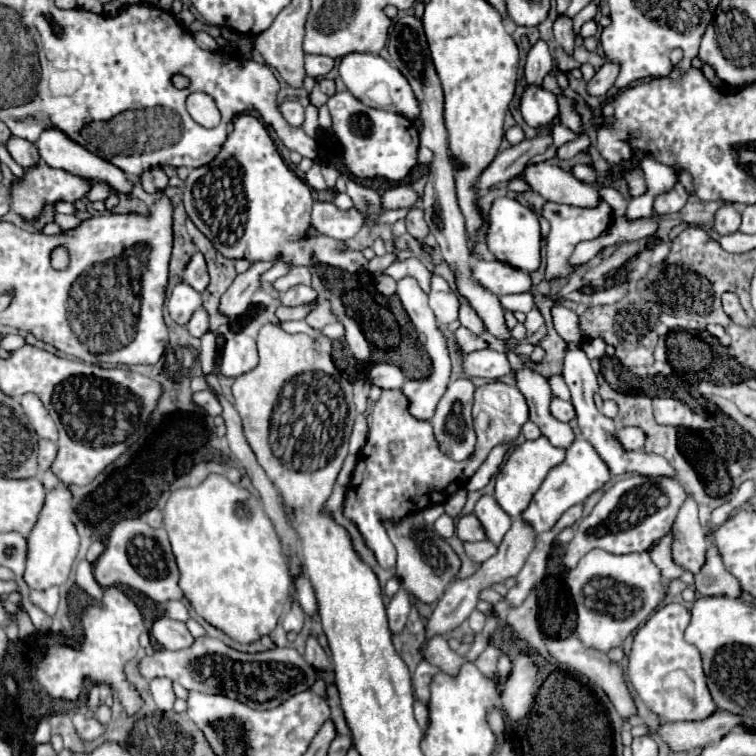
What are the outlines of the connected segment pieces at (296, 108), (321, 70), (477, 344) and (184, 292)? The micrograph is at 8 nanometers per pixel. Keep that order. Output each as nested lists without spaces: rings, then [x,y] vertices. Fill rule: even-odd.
[[[292,100],[292,102],[282,102],[280,104],[280,112],[284,116],[284,120],[292,126],[302,126],[304,122],[304,108],[298,100]]]
[[[306,54],[304,56],[304,66],[306,66],[306,74],[308,76],[324,76],[334,68],[334,58],[330,56],[314,56],[314,54]]]
[[[458,328],[456,330],[456,338],[458,338],[458,344],[460,344],[460,348],[462,348],[464,354],[488,348],[488,342],[482,336],[476,336],[474,332],[470,332],[466,328]]]
[[[186,282],[176,284],[170,298],[168,298],[168,312],[170,312],[172,320],[182,326],[190,320],[194,310],[198,310],[200,306],[202,306],[200,294],[192,286],[188,286]]]

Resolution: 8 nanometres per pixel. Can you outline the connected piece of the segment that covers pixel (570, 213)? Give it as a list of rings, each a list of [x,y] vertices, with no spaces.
[[[600,200],[600,204],[594,208],[576,208],[576,206],[568,206],[568,204],[546,202],[542,206],[540,214],[550,222],[550,234],[546,238],[546,258],[548,258],[546,278],[548,280],[550,278],[566,278],[568,272],[572,270],[572,268],[568,268],[568,256],[572,254],[574,246],[578,242],[598,238],[612,224],[612,208],[608,206],[606,200]]]

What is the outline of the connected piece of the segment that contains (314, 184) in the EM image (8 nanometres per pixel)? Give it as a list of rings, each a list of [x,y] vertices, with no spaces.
[[[314,162],[314,166],[306,172],[306,184],[314,190],[326,190],[326,182],[322,178],[322,172],[320,172],[320,164]]]

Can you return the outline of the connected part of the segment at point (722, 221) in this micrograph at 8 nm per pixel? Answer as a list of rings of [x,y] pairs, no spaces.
[[[728,202],[728,204],[722,204],[718,210],[716,210],[716,216],[714,216],[714,228],[720,236],[724,234],[732,234],[736,232],[740,226],[740,210]]]

